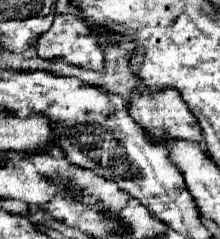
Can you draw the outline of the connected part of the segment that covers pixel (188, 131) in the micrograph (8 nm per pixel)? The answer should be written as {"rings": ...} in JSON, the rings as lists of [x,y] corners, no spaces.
{"rings":[[[142,88],[140,94],[134,94],[134,102],[130,104],[130,116],[146,132],[146,136],[152,142],[170,144],[174,140],[188,140],[188,142],[194,142],[194,144],[198,144],[198,146],[204,148],[202,130],[200,130],[196,118],[190,114],[186,102],[180,98],[178,90],[166,88],[162,92],[154,92],[154,90]]]}

